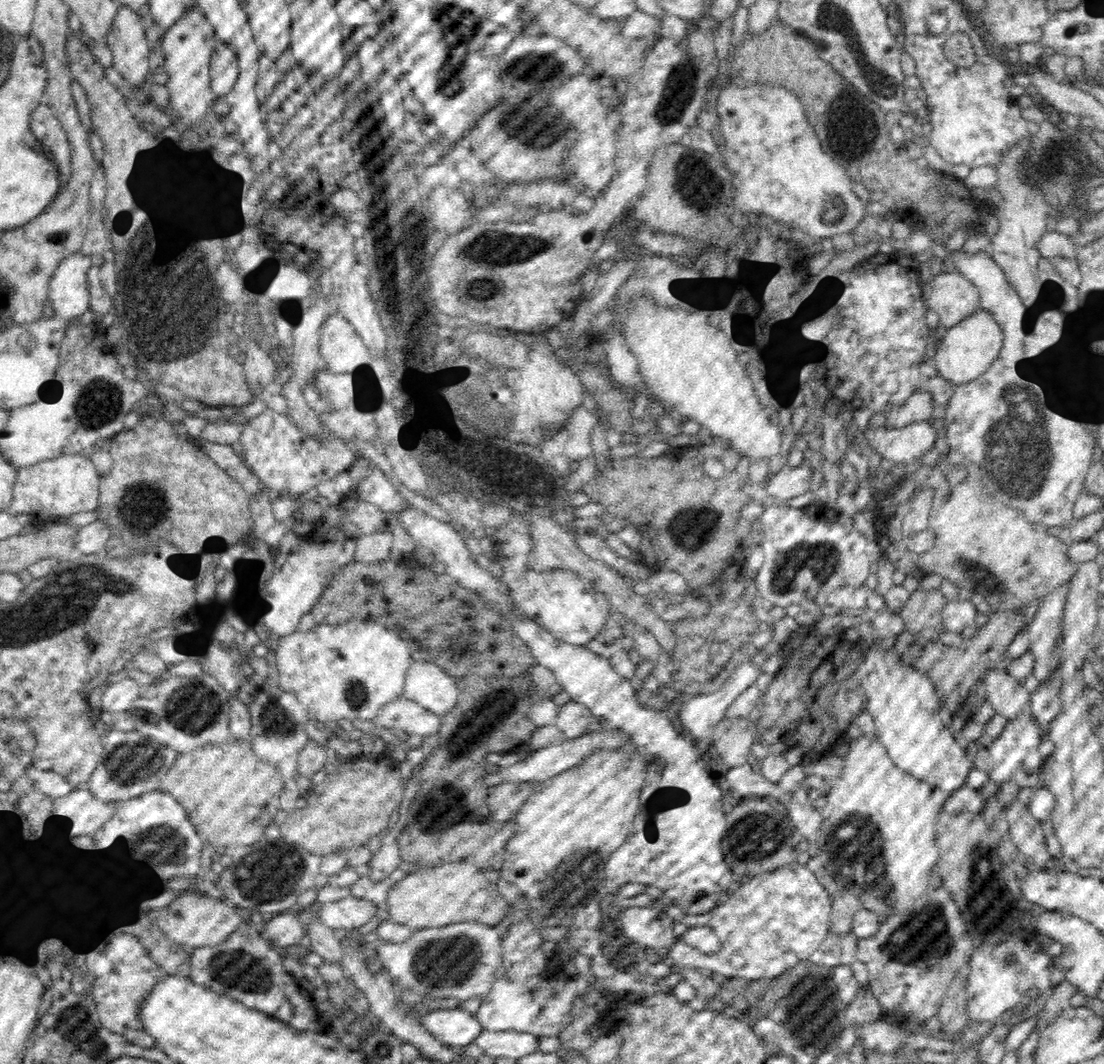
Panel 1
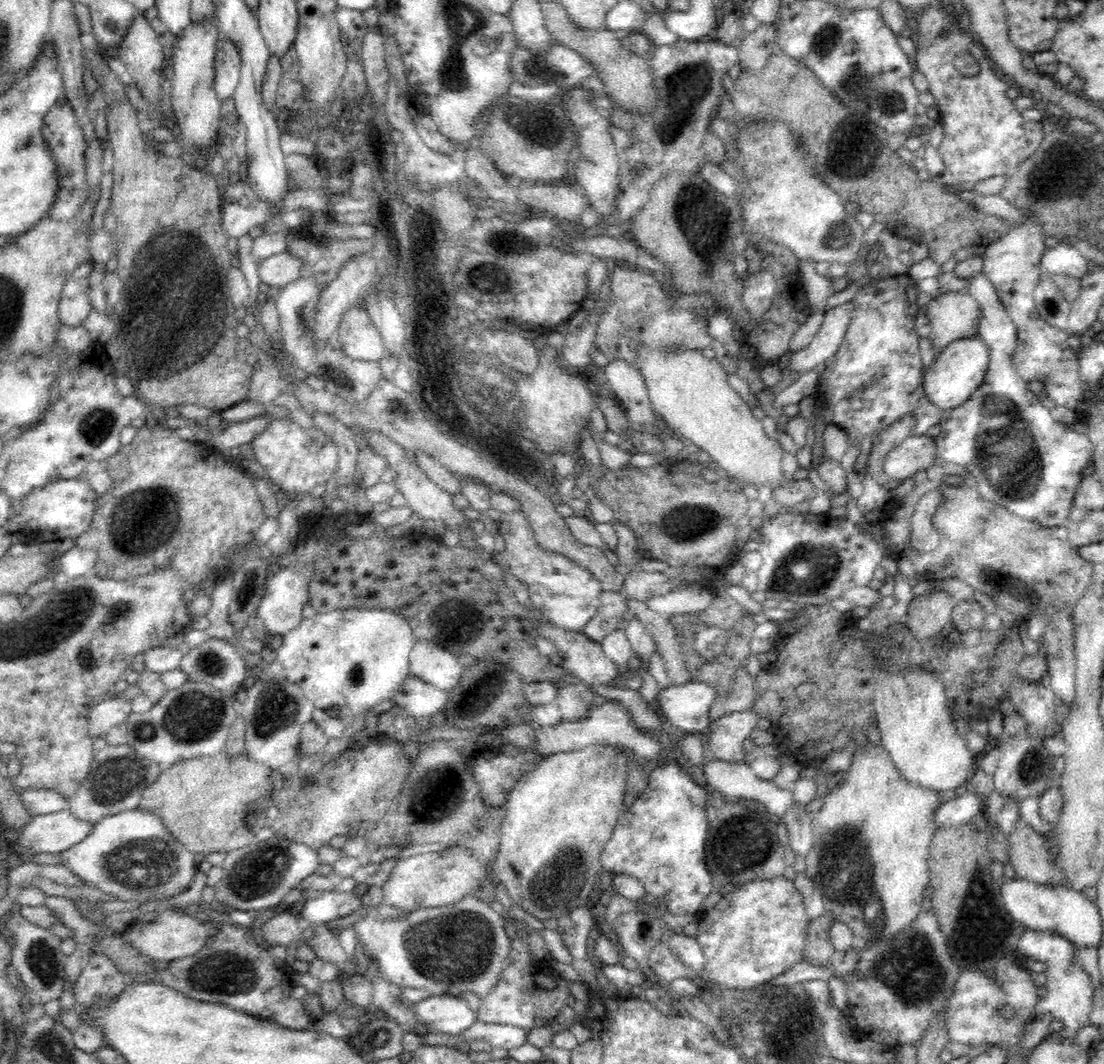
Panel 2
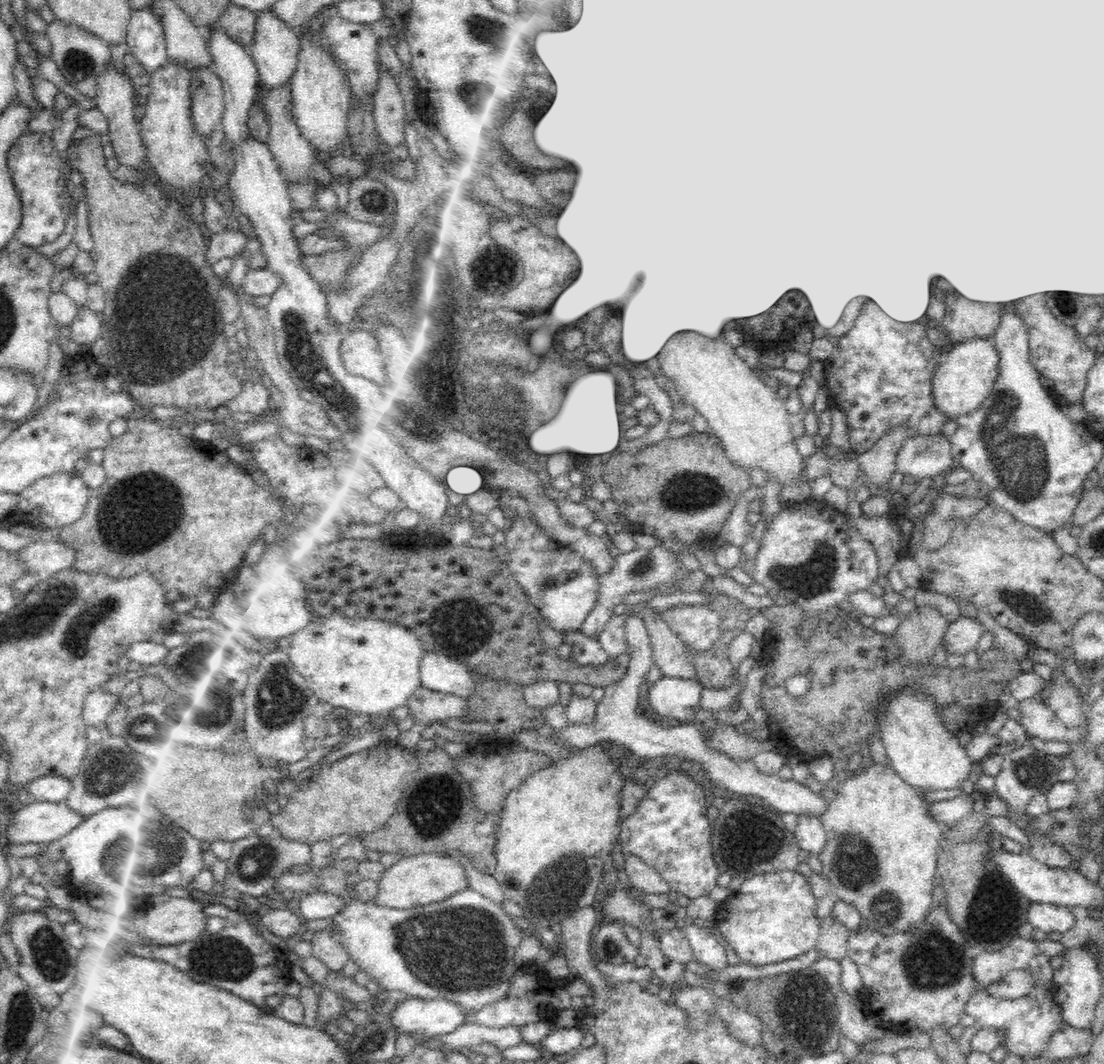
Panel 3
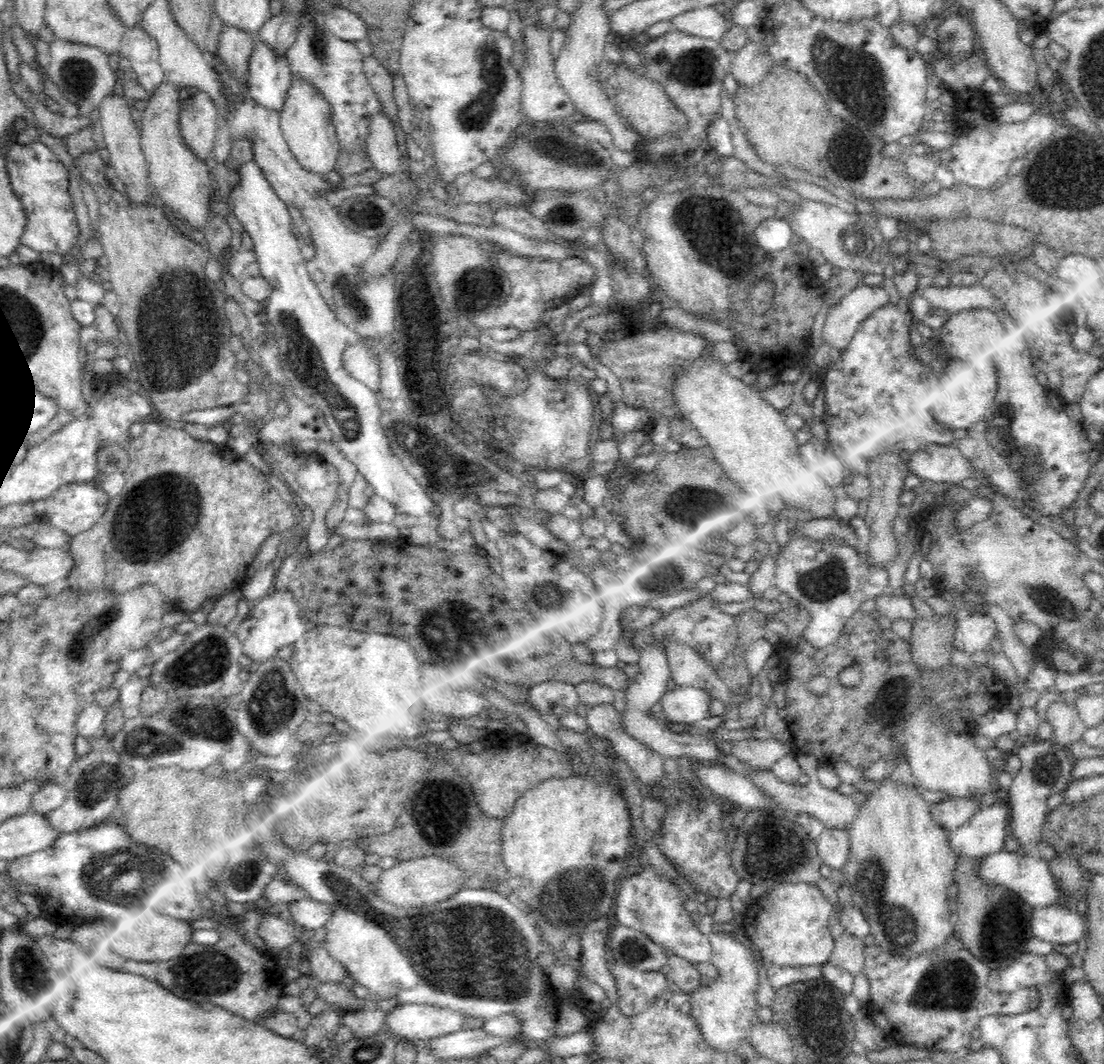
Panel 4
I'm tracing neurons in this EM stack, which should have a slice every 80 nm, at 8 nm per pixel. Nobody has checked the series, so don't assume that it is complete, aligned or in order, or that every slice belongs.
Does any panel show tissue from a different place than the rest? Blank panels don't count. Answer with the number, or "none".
none

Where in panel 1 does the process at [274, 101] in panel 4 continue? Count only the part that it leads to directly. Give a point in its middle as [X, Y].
[270, 18]

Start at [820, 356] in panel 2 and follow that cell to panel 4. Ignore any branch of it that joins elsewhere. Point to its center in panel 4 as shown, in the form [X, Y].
[842, 323]

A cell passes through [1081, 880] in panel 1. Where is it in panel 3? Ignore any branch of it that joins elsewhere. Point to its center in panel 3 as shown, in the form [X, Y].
[1065, 887]

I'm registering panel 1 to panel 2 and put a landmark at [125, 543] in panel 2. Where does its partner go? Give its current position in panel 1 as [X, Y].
[125, 528]

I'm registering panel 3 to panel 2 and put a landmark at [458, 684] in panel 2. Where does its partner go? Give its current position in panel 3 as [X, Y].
[463, 687]

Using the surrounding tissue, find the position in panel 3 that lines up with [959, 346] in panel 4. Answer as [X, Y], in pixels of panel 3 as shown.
[966, 333]

